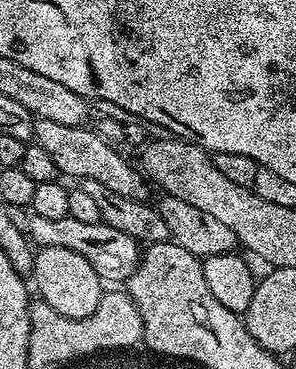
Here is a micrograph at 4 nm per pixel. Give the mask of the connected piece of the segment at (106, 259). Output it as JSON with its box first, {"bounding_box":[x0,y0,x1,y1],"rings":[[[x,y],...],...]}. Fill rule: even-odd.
{"bounding_box":[27,215,143,286],"rings":[[[30,215],[27,235],[38,249],[50,248],[51,246],[63,246],[63,250],[75,250],[91,266],[95,266],[95,274],[103,282],[111,283],[117,286],[120,282],[128,281],[129,275],[140,264],[143,255],[142,245],[137,243],[131,234],[123,234],[123,230],[115,230],[115,226],[107,226],[101,222],[78,222],[76,218],[69,215],[63,218],[39,218]]]}

